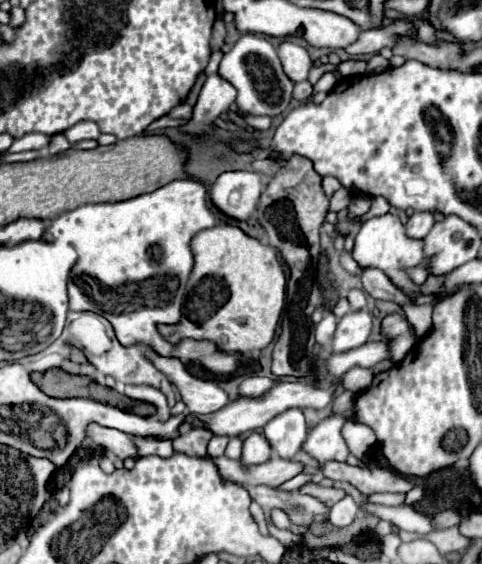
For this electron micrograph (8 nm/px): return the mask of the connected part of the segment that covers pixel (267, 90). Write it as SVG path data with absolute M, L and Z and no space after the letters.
M244 34L234 44L234 48L224 54L218 74L222 78L226 78L238 90L236 104L238 104L240 112L244 112L244 114L274 118L274 116L282 114L292 100L294 82L288 80L288 76L284 74L276 48L262 36Z

